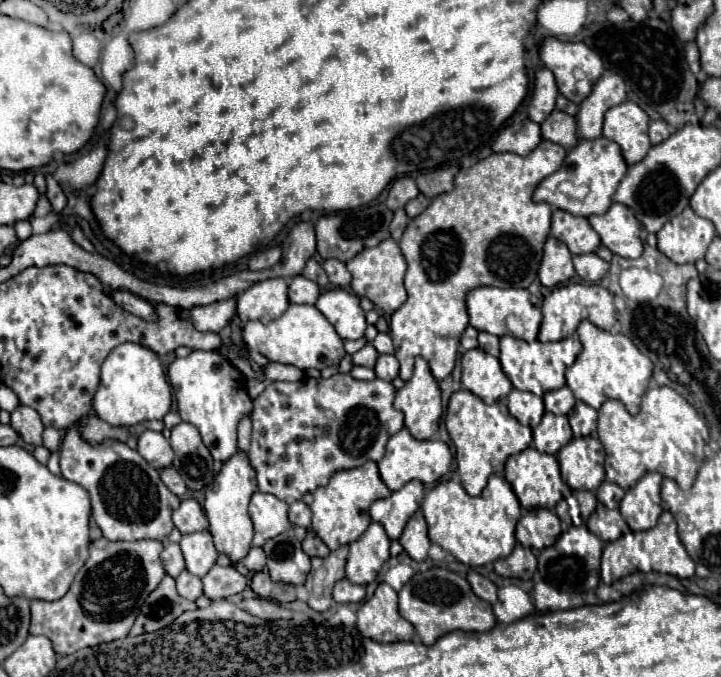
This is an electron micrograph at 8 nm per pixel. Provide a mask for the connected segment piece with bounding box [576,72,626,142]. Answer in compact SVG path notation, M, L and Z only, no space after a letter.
M604 72L592 86L592 92L578 108L576 136L578 140L596 140L602 134L602 122L608 108L626 100L626 86L618 74Z

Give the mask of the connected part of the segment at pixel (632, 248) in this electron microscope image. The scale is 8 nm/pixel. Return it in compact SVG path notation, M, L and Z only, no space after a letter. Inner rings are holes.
M614 202L606 214L588 216L590 226L598 232L602 246L622 258L640 258L644 244L640 240L640 222L624 204Z

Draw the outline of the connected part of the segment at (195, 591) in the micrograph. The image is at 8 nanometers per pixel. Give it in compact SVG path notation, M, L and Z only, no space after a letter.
M184 570L178 578L176 578L176 588L178 588L178 594L184 596L186 600L196 600L202 596L202 580L188 574L188 570Z

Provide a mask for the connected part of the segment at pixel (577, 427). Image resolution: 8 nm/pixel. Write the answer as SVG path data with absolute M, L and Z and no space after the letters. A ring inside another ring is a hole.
M576 402L576 406L568 412L568 420L574 430L574 438L594 436L596 434L596 418L598 418L598 412L594 408L590 408L584 402Z

